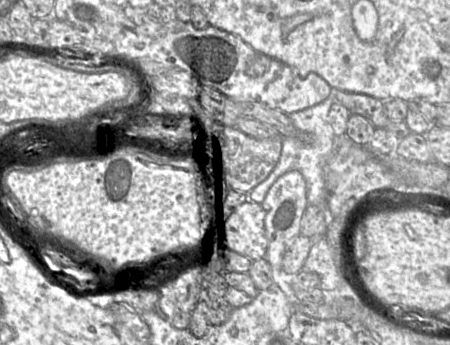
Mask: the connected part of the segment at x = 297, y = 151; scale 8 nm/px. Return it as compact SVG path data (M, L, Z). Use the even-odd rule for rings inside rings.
M332 93L317 105L288 114L300 131L299 137L282 138L282 151L278 164L265 181L248 193L249 201L262 204L269 189L279 177L291 170L297 170L303 175L307 185L307 204L320 209L326 208L325 166L336 150L336 134L329 120L329 110L335 101L335 95Z

